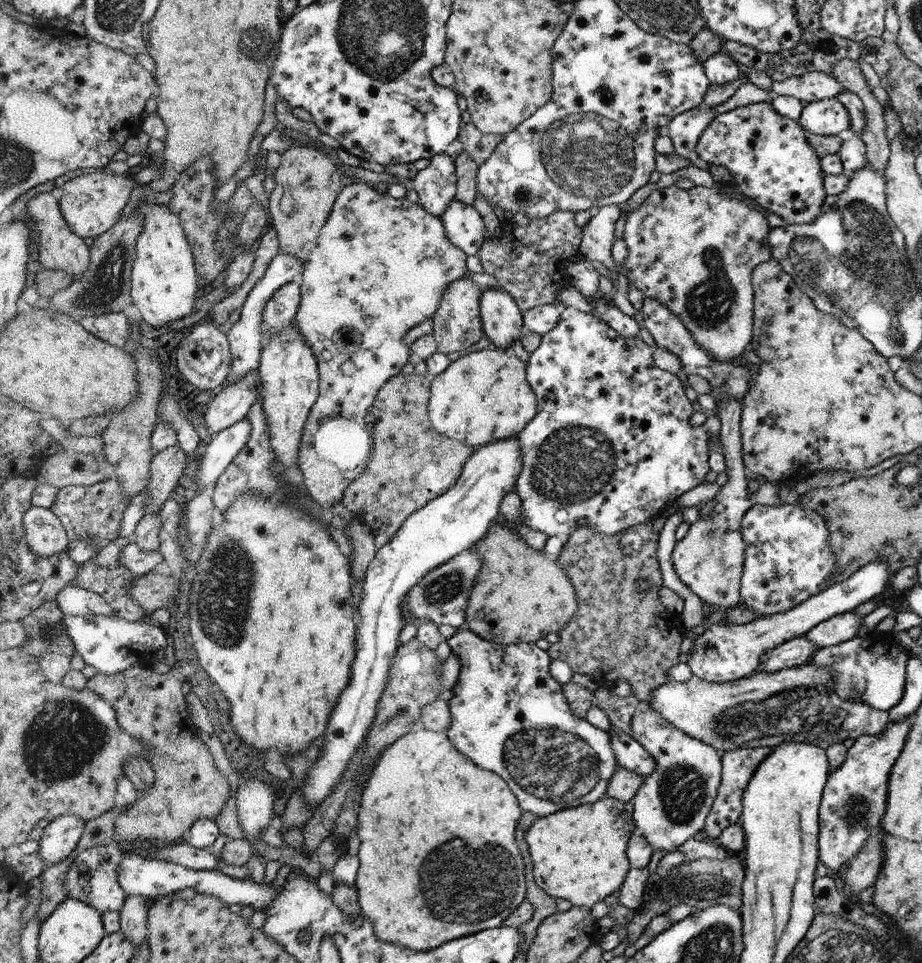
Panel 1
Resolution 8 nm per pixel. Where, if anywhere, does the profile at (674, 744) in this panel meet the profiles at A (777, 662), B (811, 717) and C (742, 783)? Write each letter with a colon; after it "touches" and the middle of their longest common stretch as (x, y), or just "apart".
A: apart
B: touches (684, 730)
C: touches (720, 777)

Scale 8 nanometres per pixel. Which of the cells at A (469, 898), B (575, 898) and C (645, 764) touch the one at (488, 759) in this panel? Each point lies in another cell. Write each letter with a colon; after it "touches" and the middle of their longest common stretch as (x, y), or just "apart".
A: touches (478, 765)
B: touches (572, 807)
C: touches (613, 750)

